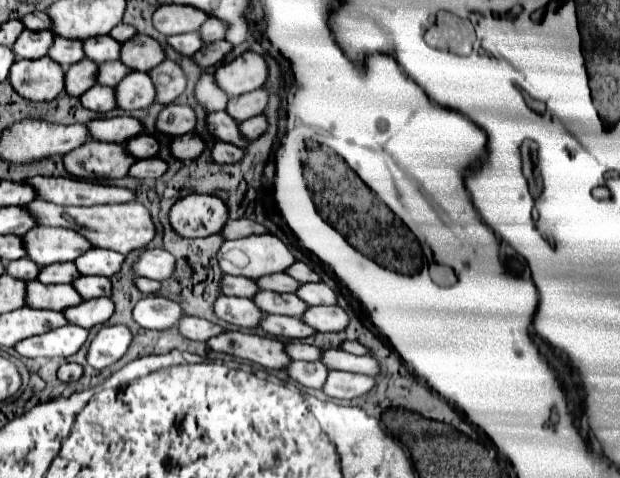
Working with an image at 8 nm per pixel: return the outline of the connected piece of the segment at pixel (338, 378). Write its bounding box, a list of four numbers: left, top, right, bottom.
[323,370,375,400]

